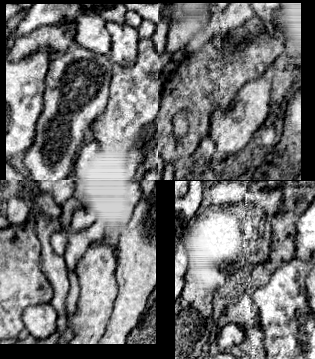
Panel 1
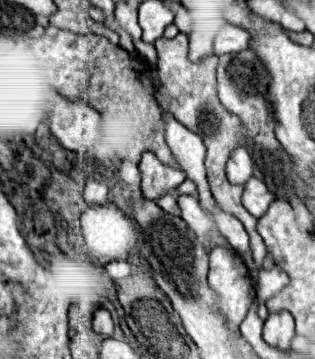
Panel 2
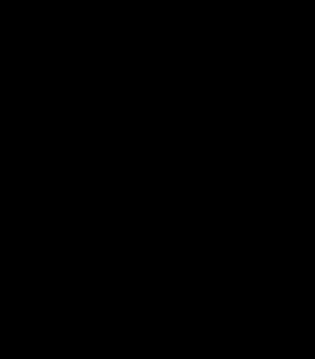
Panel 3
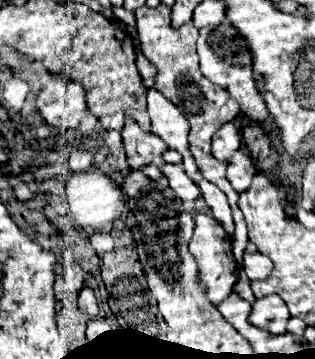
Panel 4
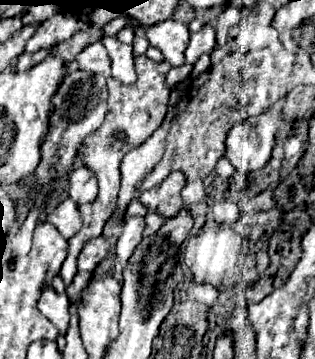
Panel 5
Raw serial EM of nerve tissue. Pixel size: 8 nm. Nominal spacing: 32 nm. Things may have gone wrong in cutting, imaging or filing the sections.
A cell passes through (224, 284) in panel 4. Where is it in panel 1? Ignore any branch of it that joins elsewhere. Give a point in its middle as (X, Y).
(99, 289)

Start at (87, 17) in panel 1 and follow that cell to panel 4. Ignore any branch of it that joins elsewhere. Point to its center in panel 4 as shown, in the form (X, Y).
(210, 12)

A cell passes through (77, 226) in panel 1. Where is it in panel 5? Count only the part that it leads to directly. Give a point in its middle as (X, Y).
(94, 253)

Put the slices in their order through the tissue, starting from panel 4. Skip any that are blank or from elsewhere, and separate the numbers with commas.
4, 2, 5, 1

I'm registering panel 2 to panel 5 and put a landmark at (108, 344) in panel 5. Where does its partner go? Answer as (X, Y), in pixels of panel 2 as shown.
(221, 317)

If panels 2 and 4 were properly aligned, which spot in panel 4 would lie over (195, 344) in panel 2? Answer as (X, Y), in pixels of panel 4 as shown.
(166, 324)

